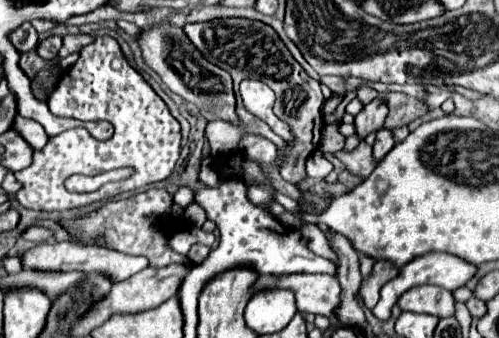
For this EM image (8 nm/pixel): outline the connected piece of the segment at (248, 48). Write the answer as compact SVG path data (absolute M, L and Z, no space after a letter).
M228 17L228 19L218 19L218 21L212 21L212 23L210 21L208 23L186 23L184 31L190 37L190 41L202 51L202 55L206 59L210 59L214 65L226 69L234 79L236 115L238 115L238 121L240 121L238 125L232 125L234 131L236 131L236 141L238 141L240 135L254 133L254 135L262 135L262 137L270 139L272 143L276 143L280 151L286 151L286 143L278 135L274 135L274 131L270 131L270 127L266 123L258 121L258 117L250 115L244 109L244 105L240 101L240 95L238 95L238 85L246 77L256 77L256 79L262 79L276 93L274 113L292 127L294 137L296 137L294 147L290 147L290 151L286 151L288 159L280 167L280 175L282 175L284 181L294 183L294 185L304 181L306 179L306 159L318 149L320 133L322 133L322 127L324 127L324 119L322 119L324 97L322 97L322 91L320 91L320 81L314 81L302 69L302 65L292 57L292 53L288 51L284 41L278 37L278 33L262 21Z

